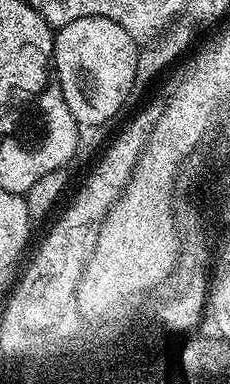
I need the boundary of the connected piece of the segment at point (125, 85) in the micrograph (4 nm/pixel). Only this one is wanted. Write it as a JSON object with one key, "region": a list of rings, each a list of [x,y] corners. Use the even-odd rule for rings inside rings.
{"region":[[[90,16],[77,18],[77,22],[58,29],[53,36],[54,48],[53,76],[59,79],[57,87],[63,92],[76,124],[106,125],[133,93],[140,51],[135,40],[117,22]]]}

